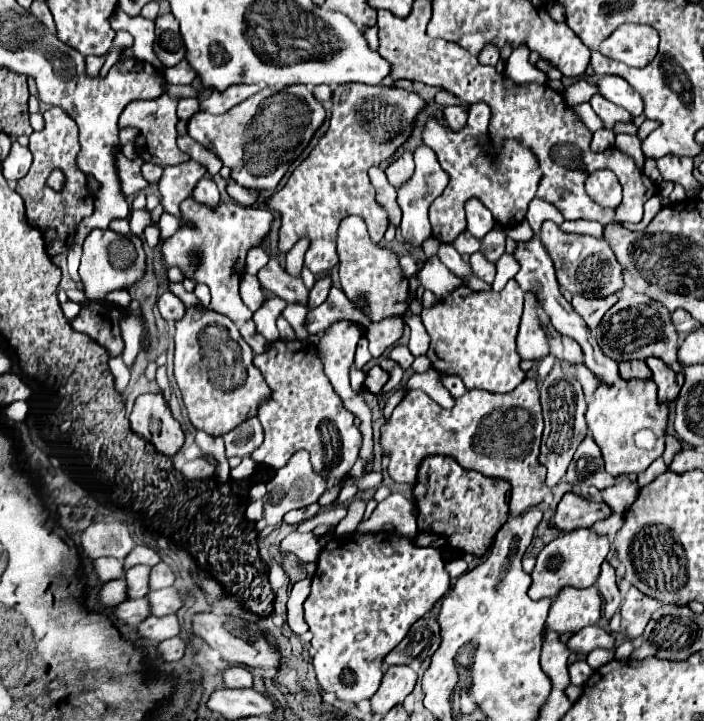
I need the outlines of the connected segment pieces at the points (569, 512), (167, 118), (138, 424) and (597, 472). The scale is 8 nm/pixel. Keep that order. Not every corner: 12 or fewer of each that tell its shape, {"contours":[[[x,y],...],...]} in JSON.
{"contours":[[[563,495],[555,525],[563,531],[607,519],[611,507]],[[167,95],[133,101],[119,129],[141,129],[135,149],[159,167],[189,159],[179,151]],[[161,393],[139,395],[131,429],[157,453],[183,447],[183,429]],[[591,435],[577,447],[565,473],[571,485],[605,489],[615,477],[603,469]]]}

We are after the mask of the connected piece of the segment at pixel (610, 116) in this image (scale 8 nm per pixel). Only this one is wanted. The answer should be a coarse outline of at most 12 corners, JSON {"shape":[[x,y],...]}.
{"shape":[[593,95],[589,105],[603,121],[603,129],[613,131],[617,123],[631,123],[625,109]]}

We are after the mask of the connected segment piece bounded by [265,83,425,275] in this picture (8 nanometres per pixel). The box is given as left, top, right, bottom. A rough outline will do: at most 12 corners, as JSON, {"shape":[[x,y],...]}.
{"shape":[[339,85],[325,135],[265,199],[279,251],[335,267],[339,221],[388,228],[369,169],[411,137],[425,101]]}

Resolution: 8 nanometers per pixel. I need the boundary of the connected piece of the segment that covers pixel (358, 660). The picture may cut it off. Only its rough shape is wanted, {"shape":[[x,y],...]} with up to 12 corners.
{"shape":[[331,539],[305,621],[323,691],[371,699],[447,591],[439,549]]}

